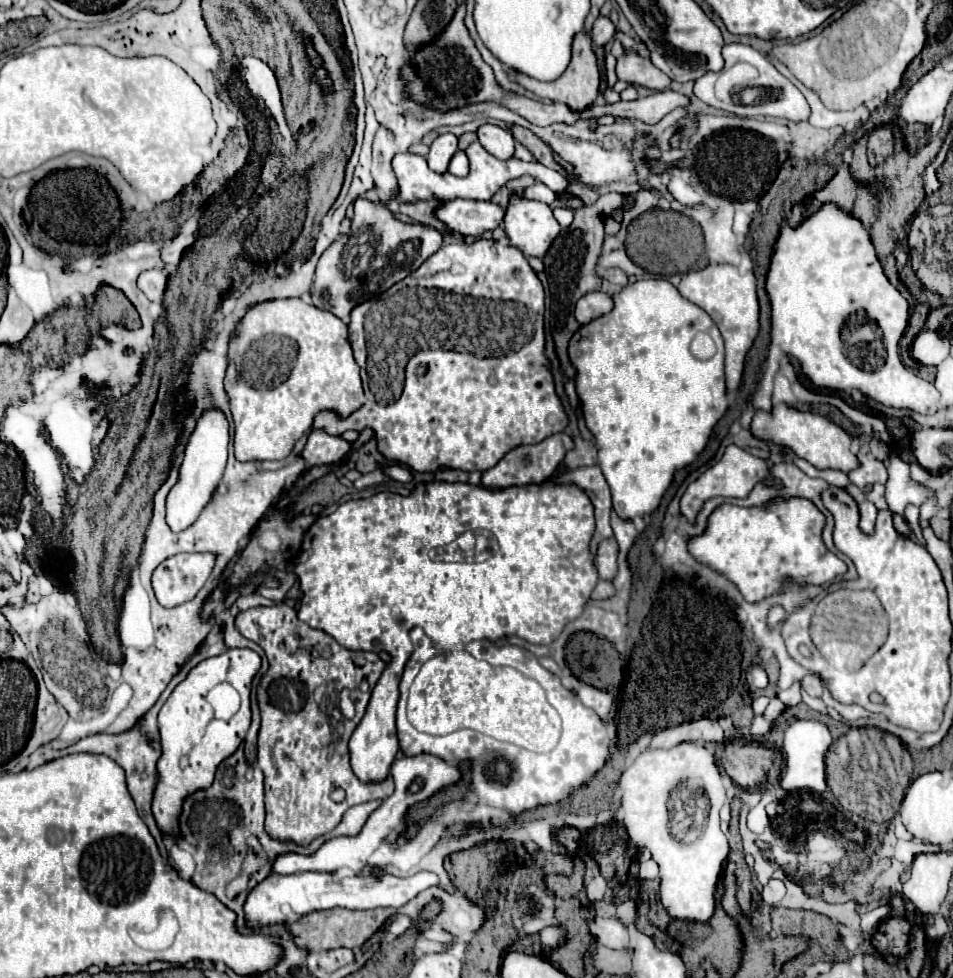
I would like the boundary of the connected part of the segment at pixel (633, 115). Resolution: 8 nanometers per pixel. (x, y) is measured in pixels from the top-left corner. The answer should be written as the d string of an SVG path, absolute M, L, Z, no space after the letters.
M662 91L654 93L636 101L618 101L614 105L594 105L594 115L606 115L612 113L614 117L628 117L628 119L640 119L648 125L656 125L662 117L666 117L670 111L678 107L686 107L690 99L682 93L674 91Z

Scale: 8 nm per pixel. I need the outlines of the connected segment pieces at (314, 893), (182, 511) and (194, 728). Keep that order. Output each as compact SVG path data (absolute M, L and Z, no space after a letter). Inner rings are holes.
M306 871L300 875L272 875L250 891L244 911L246 911L248 925L260 927L268 923L282 923L286 919L292 919L294 915L306 915L318 909L332 909L332 907L346 907L346 909L402 907L410 899L414 899L420 891L438 883L440 883L440 877L430 871L420 871L404 879L394 875L386 875L386 879L346 877L338 883L332 879L330 873L316 873L316 871Z
M210 409L200 417L196 431L192 433L186 451L184 451L184 463L180 469L180 479L176 487L168 495L166 503L166 521L170 523L172 531L182 531L190 527L200 515L200 511L206 507L210 501L214 489L218 487L224 467L226 467L226 457L228 457L228 421L218 409Z
M228 649L216 657L208 657L188 673L188 677L172 691L166 705L160 709L158 731L160 731L162 755L156 765L158 781L154 787L152 815L162 835L170 835L174 839L180 837L178 817L184 799L200 789L208 789L214 781L214 773L218 765L226 757L230 757L244 741L252 719L250 685L260 669L260 663L262 663L260 655L252 649ZM220 683L230 683L240 691L242 697L240 709L228 721L216 721L212 707L206 701L208 691Z

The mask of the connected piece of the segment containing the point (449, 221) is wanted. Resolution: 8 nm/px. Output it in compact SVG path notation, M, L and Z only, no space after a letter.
M452 199L442 205L436 215L450 229L478 237L484 231L494 231L504 221L506 209L492 201L476 201L476 199Z

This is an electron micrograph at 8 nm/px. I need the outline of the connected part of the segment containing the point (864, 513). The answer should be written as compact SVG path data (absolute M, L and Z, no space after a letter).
M868 499L862 501L860 505L860 519L862 519L862 531L872 531L872 525L875 525L878 510L874 503L870 503Z

